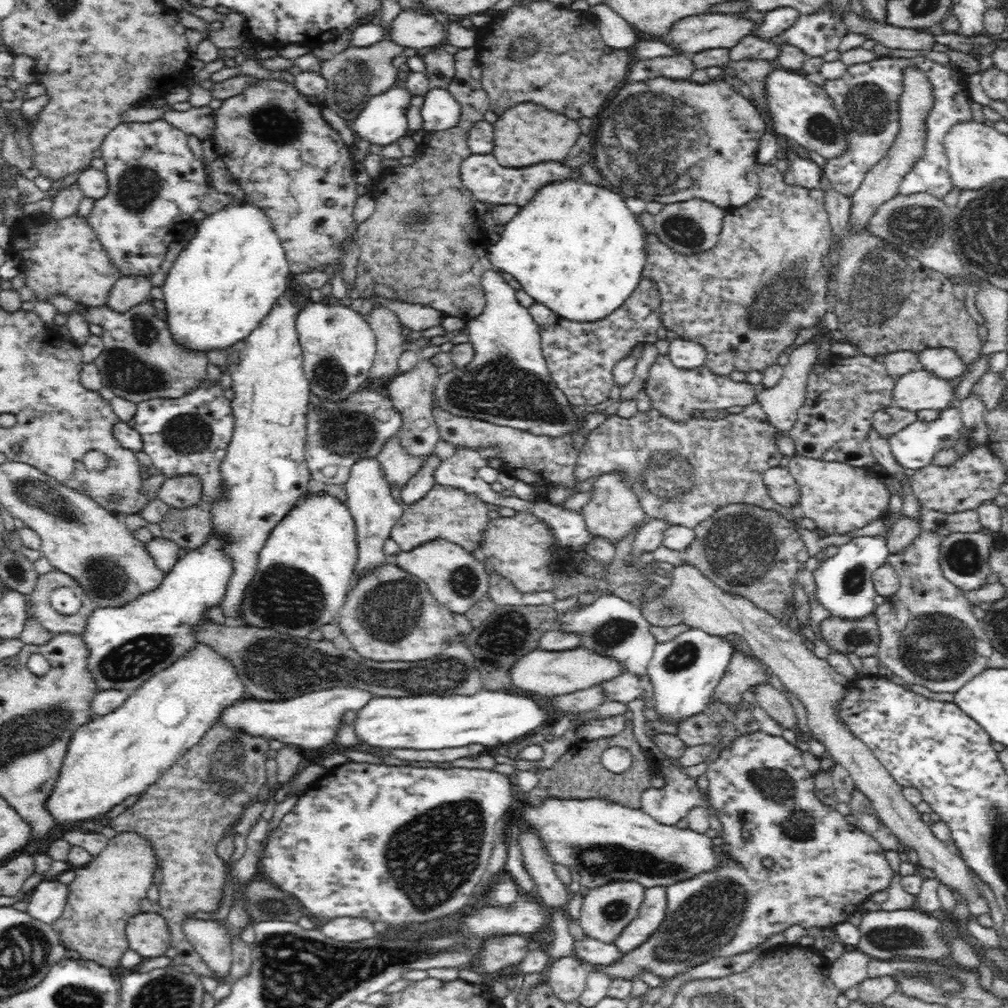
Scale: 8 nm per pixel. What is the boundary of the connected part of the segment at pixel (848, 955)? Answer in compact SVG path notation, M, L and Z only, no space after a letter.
M858 950L846 951L838 960L831 962L829 978L836 990L843 992L868 978L871 957Z

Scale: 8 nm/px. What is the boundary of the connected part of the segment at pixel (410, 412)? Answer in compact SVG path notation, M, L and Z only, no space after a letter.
M420 357L414 368L400 375L396 374L388 384L389 400L401 416L397 441L408 456L415 456L418 460L434 452L434 446L441 439L433 413L433 406L436 404L434 386L440 376L437 369L438 367L432 366L427 359Z

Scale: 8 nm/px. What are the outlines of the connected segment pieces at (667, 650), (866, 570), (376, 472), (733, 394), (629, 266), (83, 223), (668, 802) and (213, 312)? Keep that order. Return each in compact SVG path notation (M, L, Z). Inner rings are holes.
M693 628L682 632L670 641L657 643L647 673L654 685L654 710L667 724L678 726L689 716L706 710L715 686L722 680L732 662L732 656L740 651L740 644L724 636L716 636Z
M887 513L881 517L885 534L882 536L861 536L852 538L848 543L838 547L836 556L821 560L812 571L814 586L816 586L816 604L830 612L831 618L858 622L876 613L876 588L871 579L872 572L882 563L887 562L889 550L887 547L889 530L896 523L896 515Z
M376 458L358 460L354 466L348 482L344 484L346 489L346 504L356 523L357 537L357 563L352 576L352 585L362 580L368 572L392 563L392 555L384 553L385 543L391 539L390 532L403 515L403 504L396 502L390 493L390 487L383 477L382 469Z
M658 355L649 368L644 391L652 400L652 408L661 410L666 417L682 422L696 411L727 410L746 407L757 398L758 392L746 382L734 382L729 375L714 374L706 365L694 370L682 370L672 364L668 355Z
M562 177L543 184L525 205L519 207L519 211L504 225L504 231L500 235L500 239L493 245L487 244L488 259L494 270L508 272L511 276L514 276L521 285L521 289L530 295L535 303L544 304L567 320L594 322L594 320L604 318L603 316L608 316L612 311L625 304L630 294L636 290L638 284L642 281L642 272L647 260L645 236L646 232L642 228L638 216L628 208L625 198L618 192L604 188L602 185L596 186L592 182L586 182L583 178Z
M77 214L64 220L54 220L45 215L22 218L11 229L9 251L20 257L24 285L36 293L39 301L66 295L76 303L102 306L106 304L114 284L122 277L118 269L112 267L112 262L106 257L102 244L95 238L85 218Z
M763 731L746 732L744 735L736 737L731 743L730 747L720 752L720 756L709 764L707 770L708 781L710 782L706 794L699 792L693 781L690 781L687 774L682 772L682 767L672 758L667 758L660 764L660 773L664 777L666 786L660 789L649 789L641 795L641 810L648 814L655 822L667 826L675 826L680 819L685 818L692 808L696 806L703 806L704 808L712 807L717 813L717 817L722 824L722 845L720 850L724 854L717 855L717 865L713 869L708 869L708 872L702 872L698 876L691 877L688 880L678 882L667 888L668 905L666 908L666 918L648 942L636 948L632 952L626 953L626 958L614 966L602 966L604 971L612 978L622 977L624 979L632 979L642 970L646 969L652 973L661 976L662 978L675 977L677 974L683 973L688 968L710 962L714 958L734 956L735 954L742 954L743 952L750 952L757 946L766 944L772 936L782 934L792 926L800 926L804 930L812 930L812 928L829 928L834 930L838 924L844 921L851 921L858 915L857 907L876 894L876 892L888 892L891 888L894 876L894 870L890 868L886 860L885 849L872 836L868 836L862 832L856 825L848 825L842 814L826 805L822 804L818 795L815 793L815 785L813 775L806 770L804 766L804 758L802 758L803 750L798 746L790 744L786 738L782 736L770 736L770 734ZM764 860L772 860L772 866L764 866Z
M246 200L222 206L196 225L194 238L178 254L162 286L166 322L173 339L186 349L231 351L266 319L280 299L290 293L292 275L280 235L264 207Z

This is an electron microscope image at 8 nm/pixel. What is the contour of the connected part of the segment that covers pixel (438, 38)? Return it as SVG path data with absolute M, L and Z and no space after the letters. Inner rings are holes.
M403 10L394 18L389 39L403 48L428 48L442 44L447 37L447 24L432 15L413 14Z

